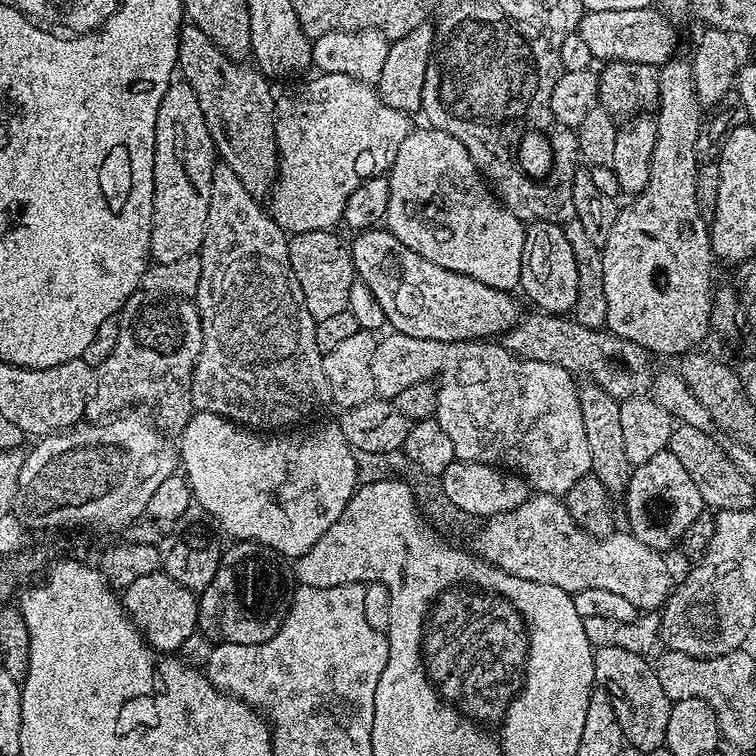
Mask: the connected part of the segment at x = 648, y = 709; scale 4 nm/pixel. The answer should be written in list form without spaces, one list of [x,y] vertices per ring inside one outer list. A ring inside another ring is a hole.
[[[606,646],[593,651],[592,661],[594,681],[602,691],[610,694],[610,703],[614,705],[614,715],[618,718],[618,726],[622,726],[627,747],[637,748],[645,754],[664,747],[666,722],[670,722],[674,701],[658,683],[658,674],[649,657],[621,650],[618,646]]]

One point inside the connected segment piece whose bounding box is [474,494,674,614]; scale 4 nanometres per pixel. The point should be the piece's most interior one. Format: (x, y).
(538, 541)

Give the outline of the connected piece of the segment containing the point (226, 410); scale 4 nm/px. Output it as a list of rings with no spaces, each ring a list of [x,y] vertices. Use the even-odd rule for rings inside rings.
[[[223,162],[217,163],[212,170],[212,185],[210,186],[210,214],[206,214],[206,234],[202,238],[202,246],[198,253],[202,262],[202,278],[198,281],[198,290],[194,297],[194,303],[200,321],[202,322],[202,338],[204,345],[202,352],[198,354],[198,362],[194,366],[192,375],[192,406],[197,412],[209,412],[218,414],[227,420],[233,420],[236,424],[253,430],[288,430],[301,422],[307,421],[311,412],[316,412],[325,403],[331,401],[330,382],[326,382],[326,374],[322,370],[324,357],[318,350],[318,342],[314,342],[314,330],[316,319],[306,310],[306,298],[302,294],[302,286],[298,286],[298,278],[290,266],[290,254],[288,253],[289,237],[283,228],[277,226],[267,211],[260,209],[261,201],[251,196],[238,182],[238,174],[230,170]]]

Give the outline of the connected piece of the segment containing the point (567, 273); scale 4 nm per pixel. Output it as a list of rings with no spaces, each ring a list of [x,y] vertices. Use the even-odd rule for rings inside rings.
[[[532,220],[524,229],[522,242],[522,270],[519,291],[528,295],[533,309],[549,312],[552,316],[568,316],[578,302],[578,262],[574,258],[574,246],[566,238],[561,224]]]

